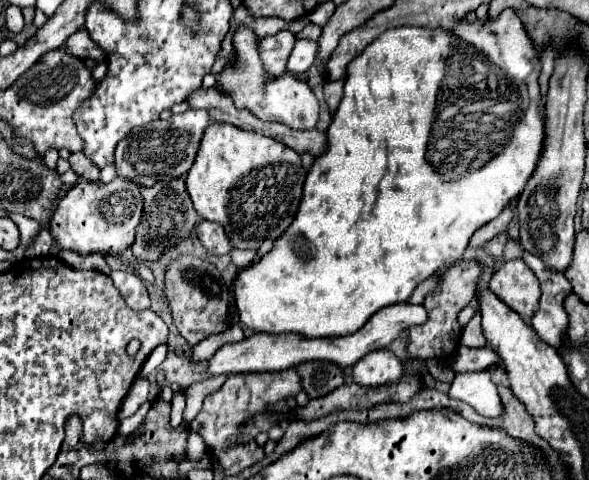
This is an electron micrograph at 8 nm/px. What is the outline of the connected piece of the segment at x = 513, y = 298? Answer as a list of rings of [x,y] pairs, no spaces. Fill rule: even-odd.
[[[522,260],[506,262],[498,272],[494,272],[490,278],[490,290],[530,324],[538,310],[540,284]]]

